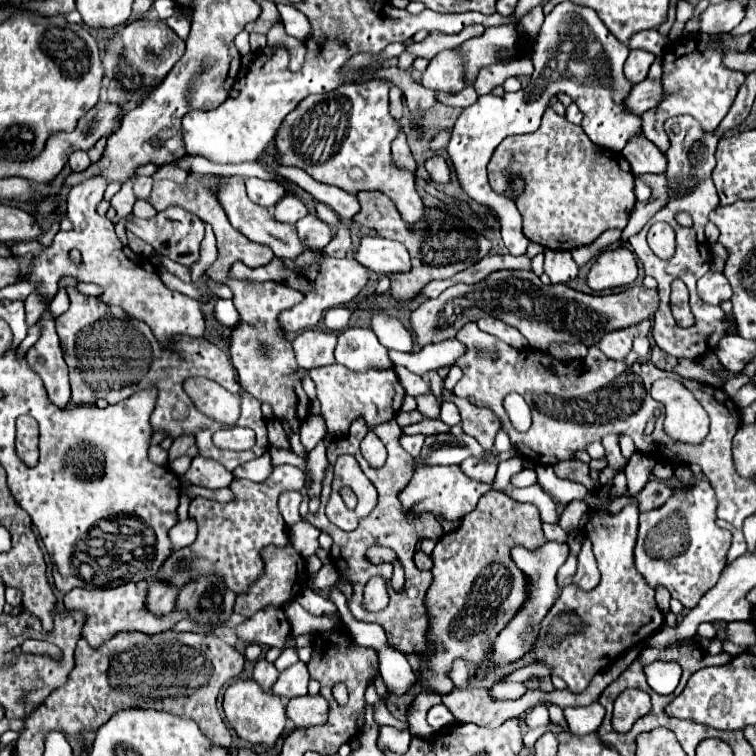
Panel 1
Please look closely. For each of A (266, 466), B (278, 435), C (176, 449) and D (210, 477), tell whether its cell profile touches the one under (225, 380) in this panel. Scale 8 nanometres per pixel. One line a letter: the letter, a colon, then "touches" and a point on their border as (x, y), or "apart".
A: touches (249, 460)
B: touches (266, 434)
C: touches (192, 440)
D: touches (216, 462)

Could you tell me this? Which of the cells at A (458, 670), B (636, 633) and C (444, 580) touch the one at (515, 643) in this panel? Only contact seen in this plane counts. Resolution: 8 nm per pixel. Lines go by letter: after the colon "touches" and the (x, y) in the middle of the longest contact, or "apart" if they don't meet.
A: apart
B: touches (542, 621)
C: touches (528, 588)

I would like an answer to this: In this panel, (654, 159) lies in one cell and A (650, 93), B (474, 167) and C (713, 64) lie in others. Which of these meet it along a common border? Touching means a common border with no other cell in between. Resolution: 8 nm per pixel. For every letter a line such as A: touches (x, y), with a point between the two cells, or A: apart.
A: apart
B: touches (629, 139)
C: touches (653, 142)

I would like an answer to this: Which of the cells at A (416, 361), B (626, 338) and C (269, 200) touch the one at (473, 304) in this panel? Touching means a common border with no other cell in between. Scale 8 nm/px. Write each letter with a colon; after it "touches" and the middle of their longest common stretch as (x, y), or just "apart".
A: touches (436, 342)
B: touches (620, 329)
C: apart

